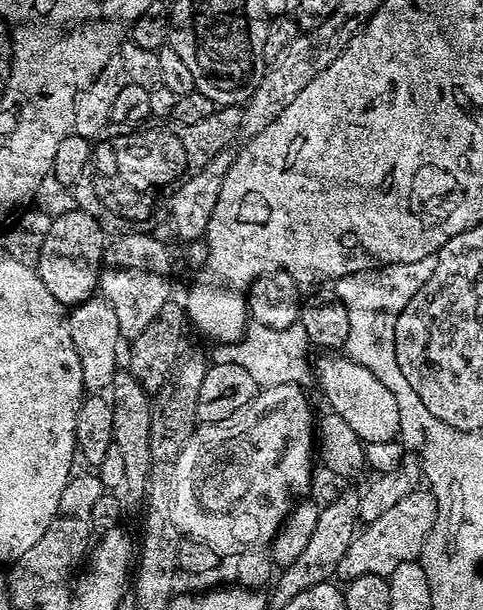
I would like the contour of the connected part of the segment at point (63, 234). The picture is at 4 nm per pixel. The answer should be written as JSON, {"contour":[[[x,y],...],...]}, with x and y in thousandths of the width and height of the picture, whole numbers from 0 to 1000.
{"contour":[[[155,339],[110,361],[70,439],[87,464],[95,464],[104,484],[112,484],[124,500],[155,503],[190,490],[201,479],[217,407],[219,384],[211,370]]]}

